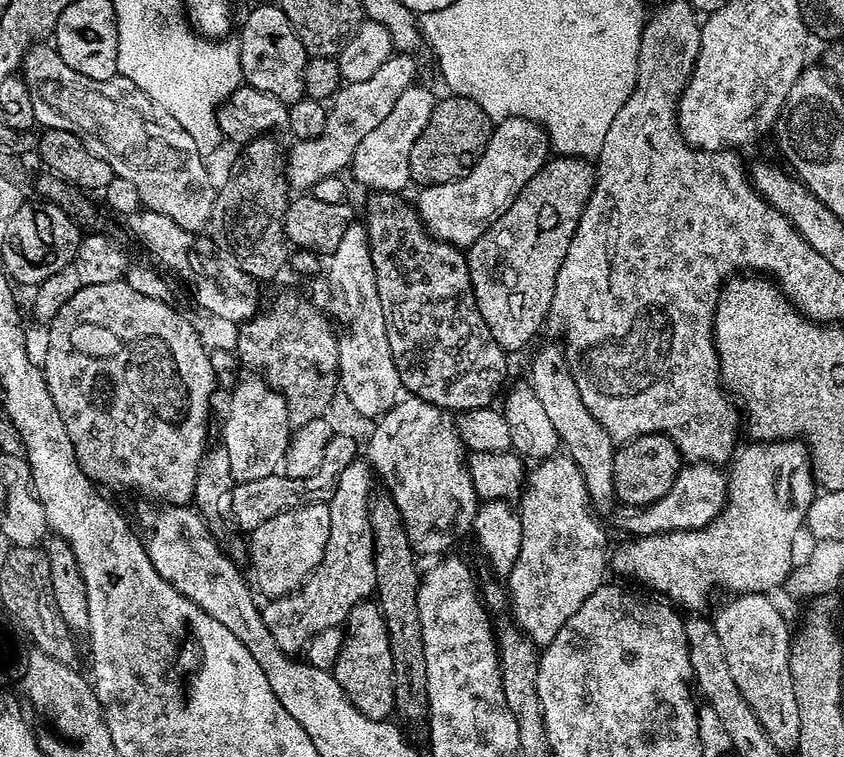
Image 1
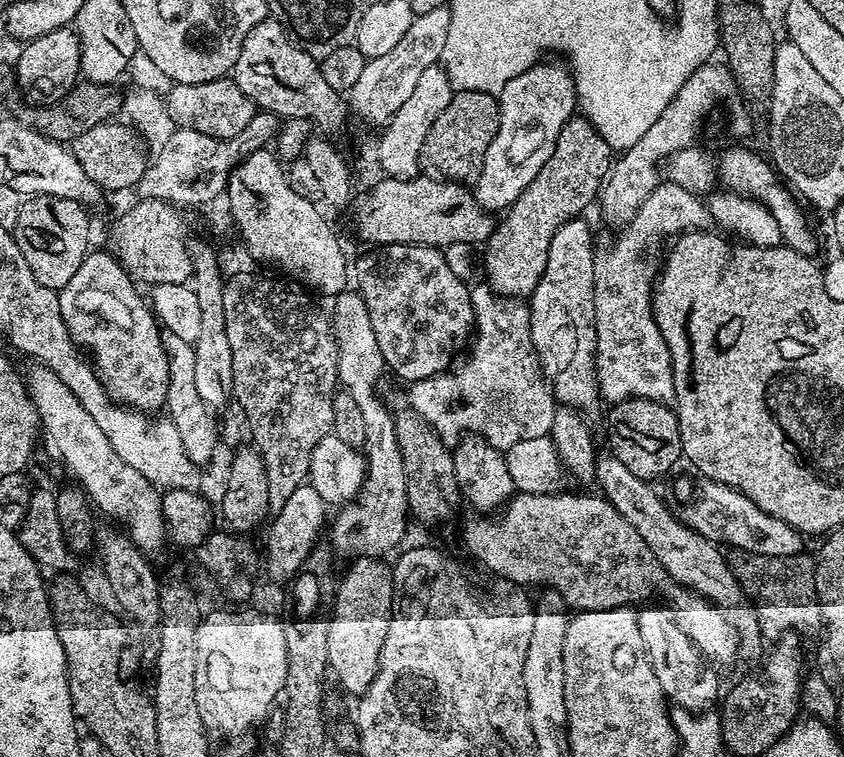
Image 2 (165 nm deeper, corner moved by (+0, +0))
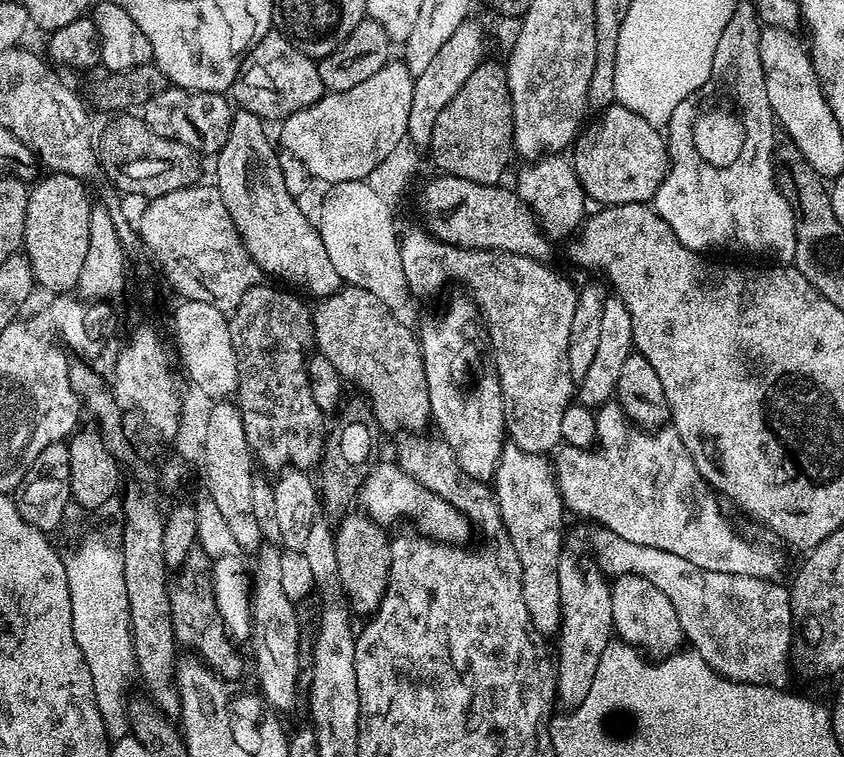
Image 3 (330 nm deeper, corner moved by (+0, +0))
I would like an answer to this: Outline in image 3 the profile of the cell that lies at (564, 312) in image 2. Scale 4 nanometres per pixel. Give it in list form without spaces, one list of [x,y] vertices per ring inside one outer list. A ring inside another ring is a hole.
[[[543,154],[524,165],[525,168],[516,176],[514,191],[527,202],[540,221],[540,227],[549,237],[571,237],[586,219],[586,195],[583,186],[579,184],[571,159],[564,154]]]

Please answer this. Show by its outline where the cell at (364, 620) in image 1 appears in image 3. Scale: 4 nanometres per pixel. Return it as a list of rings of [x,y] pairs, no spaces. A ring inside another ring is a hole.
[[[360,510],[349,511],[334,528],[341,588],[348,598],[351,611],[357,617],[358,615],[364,616],[363,618],[371,617],[388,589],[392,542],[389,533],[384,532],[387,531]]]

